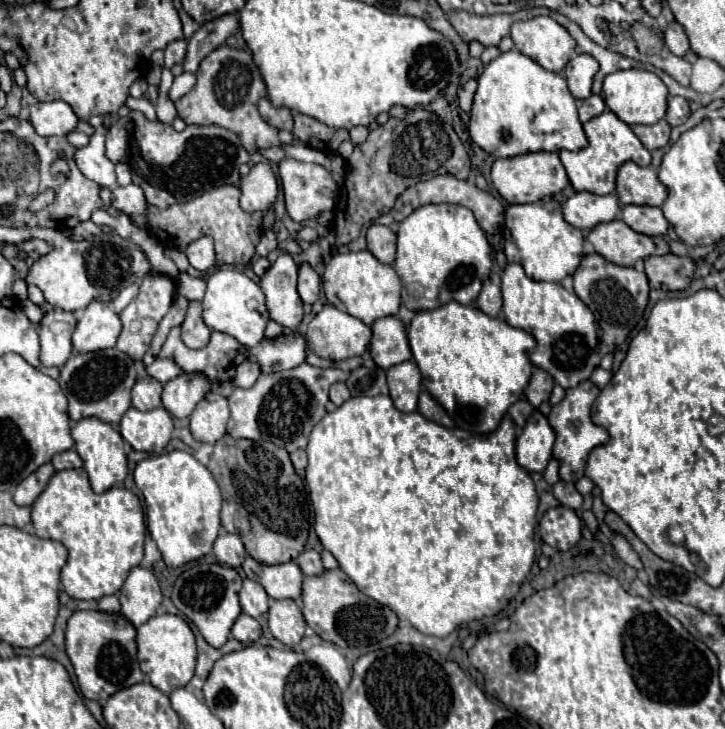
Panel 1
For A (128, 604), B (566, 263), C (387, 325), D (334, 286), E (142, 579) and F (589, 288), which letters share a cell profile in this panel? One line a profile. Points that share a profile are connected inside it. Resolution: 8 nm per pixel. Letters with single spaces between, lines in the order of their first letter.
A E
B
C
D
F

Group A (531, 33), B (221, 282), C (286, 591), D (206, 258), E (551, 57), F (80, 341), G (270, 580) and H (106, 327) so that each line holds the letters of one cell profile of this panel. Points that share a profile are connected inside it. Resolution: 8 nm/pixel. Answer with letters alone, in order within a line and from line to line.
A E
B
C G
D
F H

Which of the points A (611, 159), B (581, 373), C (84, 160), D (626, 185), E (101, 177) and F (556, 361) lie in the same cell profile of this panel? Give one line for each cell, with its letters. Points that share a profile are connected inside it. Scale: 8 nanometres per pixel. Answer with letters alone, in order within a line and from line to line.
A
B F
C E
D

